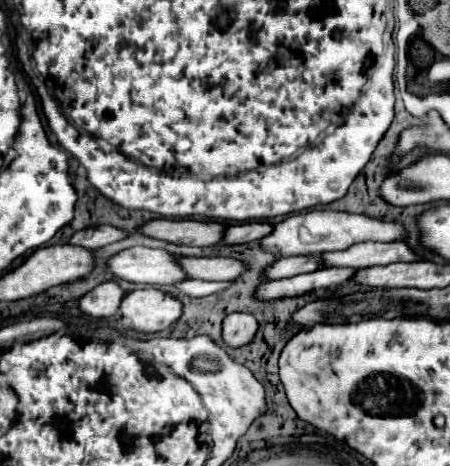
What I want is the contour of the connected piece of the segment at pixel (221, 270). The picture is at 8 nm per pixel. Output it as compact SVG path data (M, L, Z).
M183 257L179 259L179 263L187 271L189 279L193 277L205 281L233 281L247 271L247 265L243 261L231 257L209 257L209 259Z

